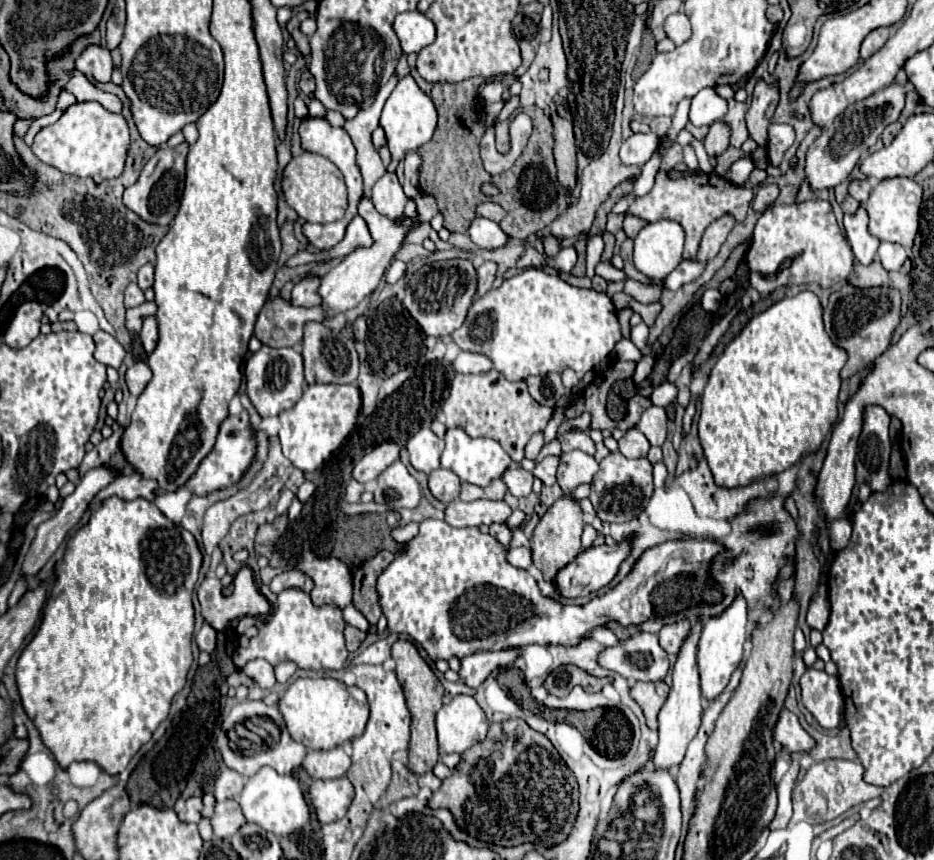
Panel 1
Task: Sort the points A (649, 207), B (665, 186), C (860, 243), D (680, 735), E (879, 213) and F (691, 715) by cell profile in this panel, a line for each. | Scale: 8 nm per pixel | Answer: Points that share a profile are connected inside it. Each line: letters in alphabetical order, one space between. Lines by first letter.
A B
C
D F
E

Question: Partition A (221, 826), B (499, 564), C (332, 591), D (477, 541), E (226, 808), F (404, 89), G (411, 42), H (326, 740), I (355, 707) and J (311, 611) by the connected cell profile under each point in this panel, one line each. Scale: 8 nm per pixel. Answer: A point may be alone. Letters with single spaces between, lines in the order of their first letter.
A E
B D
C
F
G
H I
J

